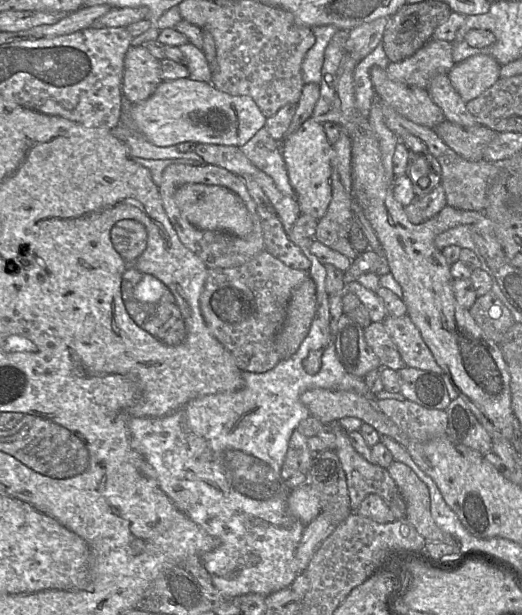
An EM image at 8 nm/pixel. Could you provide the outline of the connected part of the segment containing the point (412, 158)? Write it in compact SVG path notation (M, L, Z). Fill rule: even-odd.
M409 151L406 175L412 183L416 198L429 194L441 182L441 166L429 152Z

